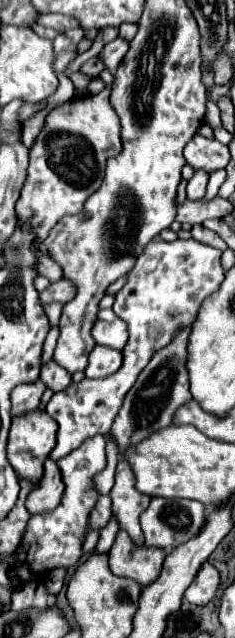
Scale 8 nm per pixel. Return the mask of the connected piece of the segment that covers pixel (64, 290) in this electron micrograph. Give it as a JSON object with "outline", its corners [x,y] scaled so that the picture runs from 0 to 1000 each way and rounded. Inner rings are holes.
{"outline":[[[251,437],[251,440],[217,444],[200,450],[200,456],[183,456],[166,466],[183,475],[217,475],[217,472],[294,475],[319,466],[319,447],[302,447],[302,440],[285,440],[285,437]]]}

